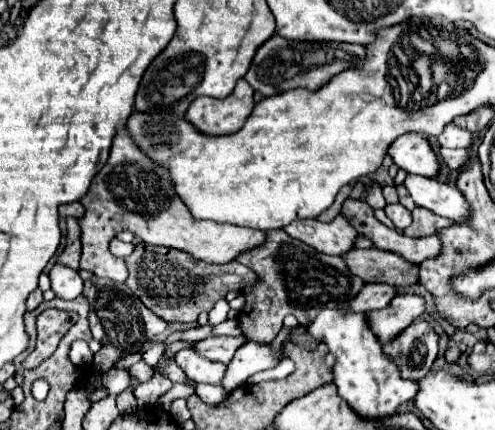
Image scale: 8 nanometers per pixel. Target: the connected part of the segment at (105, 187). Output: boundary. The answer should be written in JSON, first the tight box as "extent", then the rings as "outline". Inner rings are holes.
{"extent":[78,128,264,282],"outline":[[[124,128],[116,130],[108,162],[94,176],[88,192],[80,198],[80,202],[86,210],[84,216],[78,218],[82,230],[80,268],[116,282],[124,282],[126,276],[120,276],[120,272],[110,272],[110,268],[106,268],[106,264],[110,262],[106,262],[104,250],[110,244],[110,240],[122,230],[130,230],[138,238],[146,240],[146,244],[184,250],[196,256],[198,260],[212,264],[226,264],[234,260],[236,254],[240,254],[240,250],[250,250],[252,246],[264,242],[264,232],[260,230],[216,224],[210,220],[196,222],[188,214],[188,210],[184,210],[184,204],[176,200],[176,194],[172,194],[172,182],[168,182],[168,172],[164,168],[154,166],[150,158],[140,154],[140,150],[136,150],[136,144],[128,138],[128,132]]]}

